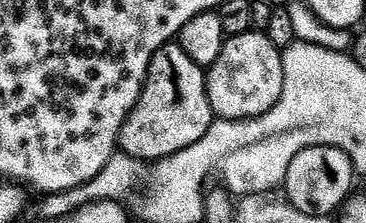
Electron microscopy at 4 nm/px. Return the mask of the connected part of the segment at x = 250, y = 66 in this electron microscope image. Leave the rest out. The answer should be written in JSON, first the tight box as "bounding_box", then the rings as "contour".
{"bounding_box":[207,29,284,120],"contour":[[[246,29],[240,35],[228,35],[218,61],[207,68],[208,104],[217,120],[253,119],[267,113],[280,99],[284,88],[282,57],[279,48],[276,49],[264,35],[267,34],[252,29]]]}

